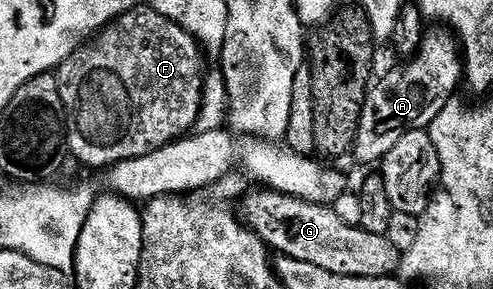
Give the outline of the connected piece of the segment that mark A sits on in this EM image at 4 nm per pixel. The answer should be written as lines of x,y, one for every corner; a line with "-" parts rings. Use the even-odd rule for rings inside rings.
427,31
422,38
422,45
416,55
409,57
406,64
399,72
390,72
382,81
379,82
378,88
371,87
370,100
369,96
362,101
362,113
358,119
358,130
354,134
354,146
352,157
358,164
381,165
385,160
388,150
404,138
404,134
409,132
421,132
429,129
430,123
452,103
455,99
454,91
457,90
458,84
464,80
464,56
460,51
460,45
449,31
442,32

